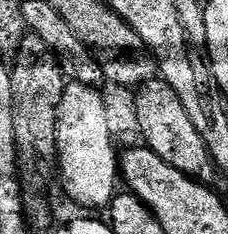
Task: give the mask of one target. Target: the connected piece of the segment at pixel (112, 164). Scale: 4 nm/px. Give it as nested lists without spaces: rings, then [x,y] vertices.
[[[77,84],[67,85],[62,103],[58,109],[58,156],[56,159],[57,165],[60,167],[60,174],[62,170],[62,182],[66,185],[66,194],[78,206],[83,206],[83,211],[98,212],[94,210],[105,211],[109,207],[110,201],[114,199],[114,195],[120,186],[120,154],[119,151],[114,151],[114,134],[110,131],[110,114],[106,111],[106,102],[98,95],[99,91],[93,86],[79,86]]]

